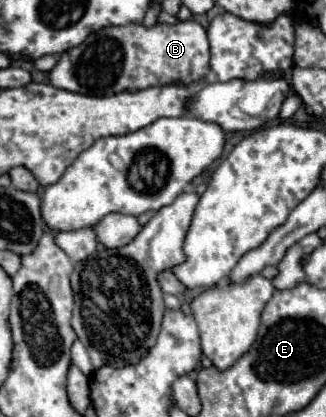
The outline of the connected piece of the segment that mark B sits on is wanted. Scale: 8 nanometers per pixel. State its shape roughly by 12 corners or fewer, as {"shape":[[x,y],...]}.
{"shape":[[197,21],[95,31],[53,87],[105,97],[207,73]]}

